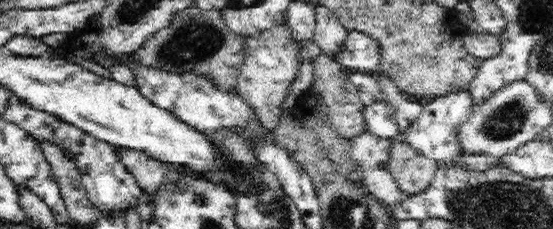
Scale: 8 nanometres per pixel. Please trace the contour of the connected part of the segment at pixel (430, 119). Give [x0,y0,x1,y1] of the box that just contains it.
[394,90,473,164]

